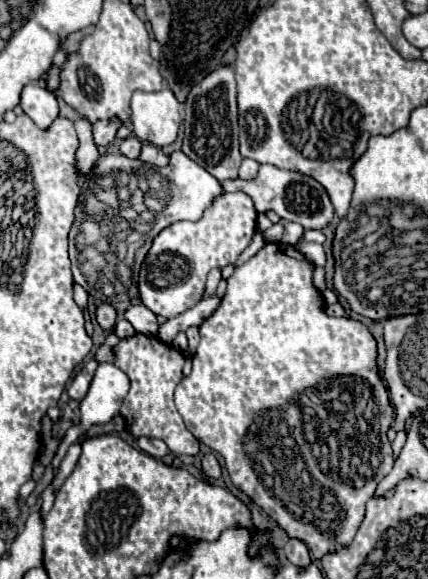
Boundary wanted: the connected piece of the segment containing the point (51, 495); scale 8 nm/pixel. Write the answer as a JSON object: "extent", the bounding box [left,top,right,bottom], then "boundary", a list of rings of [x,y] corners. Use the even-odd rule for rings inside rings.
{"extent":[41,485,57,515],"boundary":[[[49,485],[49,487],[43,491],[43,495],[41,495],[41,511],[43,511],[43,515],[51,511],[53,501],[55,501],[55,493],[57,493],[57,491],[55,491],[53,485]]]}

